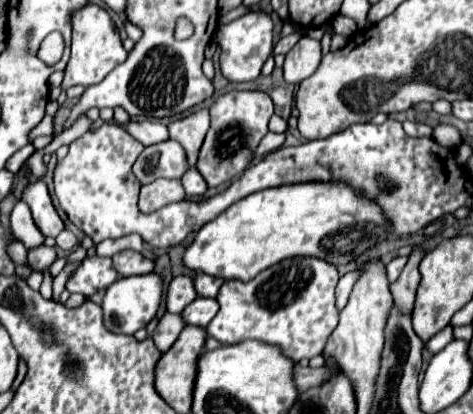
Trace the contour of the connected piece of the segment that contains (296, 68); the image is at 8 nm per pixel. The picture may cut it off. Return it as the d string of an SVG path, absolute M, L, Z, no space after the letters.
M303 36L293 50L285 56L283 78L287 84L299 84L307 76L311 76L321 62L321 44Z

